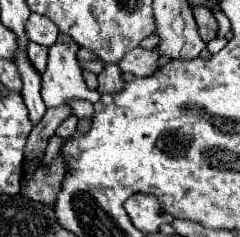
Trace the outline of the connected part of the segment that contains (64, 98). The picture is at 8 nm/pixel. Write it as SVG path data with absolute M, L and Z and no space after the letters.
M60 34L58 42L50 46L48 68L42 74L42 98L46 108L56 108L70 100L88 100L92 104L100 100L100 92L90 90L84 82L76 52L78 44L66 34Z

